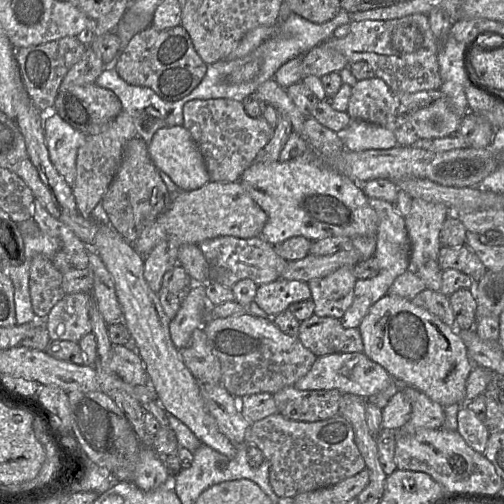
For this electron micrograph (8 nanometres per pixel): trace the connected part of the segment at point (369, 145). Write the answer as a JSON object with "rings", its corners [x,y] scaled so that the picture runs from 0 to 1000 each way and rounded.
{"rings":[[[696,236],[694,246],[671,266],[687,298],[700,302],[774,296],[790,288],[778,260],[714,238]]]}

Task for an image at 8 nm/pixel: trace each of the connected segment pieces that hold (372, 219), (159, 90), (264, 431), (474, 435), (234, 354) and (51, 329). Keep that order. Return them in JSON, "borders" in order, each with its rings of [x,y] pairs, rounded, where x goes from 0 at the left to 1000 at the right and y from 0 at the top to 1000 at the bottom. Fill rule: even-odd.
{"borders":[[[[613,292],[595,310],[571,319],[504,321],[474,355],[484,377],[526,419],[530,438],[520,470],[542,488],[583,468],[601,468],[619,480],[651,470],[742,470],[750,458],[750,429],[732,409],[716,369],[692,351],[647,327],[629,300]]],[[[361,50],[323,60],[298,52],[246,93],[234,109],[230,141],[254,167],[294,173],[321,196],[347,202],[373,190],[397,167],[411,127],[393,109]]],[[[554,819],[542,821],[498,841],[488,861],[488,881],[508,885],[534,915],[536,960],[554,988],[583,988],[603,976],[657,966],[726,931],[724,915],[704,879],[700,849],[677,821],[627,837],[583,835]]],[[[921,802],[911,806],[907,835],[907,857],[921,869],[925,879],[940,895],[960,901],[972,861],[960,835],[952,833]]],[[[492,617],[425,633],[405,643],[403,651],[438,724],[438,762],[470,792],[512,780],[542,784],[569,766],[581,766],[615,736],[629,712],[591,671],[562,661],[540,631],[508,629]]],[[[179,579],[129,585],[87,633],[99,677],[131,675],[155,681],[183,655],[177,609]]]]}

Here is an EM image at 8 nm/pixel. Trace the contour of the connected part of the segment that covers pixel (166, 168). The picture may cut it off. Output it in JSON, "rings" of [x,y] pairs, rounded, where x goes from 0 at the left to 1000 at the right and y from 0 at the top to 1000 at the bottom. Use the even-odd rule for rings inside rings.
{"rings":[[[365,248],[315,254],[294,292],[296,308],[312,335],[329,343],[357,377],[389,377],[417,357],[409,323]]]}

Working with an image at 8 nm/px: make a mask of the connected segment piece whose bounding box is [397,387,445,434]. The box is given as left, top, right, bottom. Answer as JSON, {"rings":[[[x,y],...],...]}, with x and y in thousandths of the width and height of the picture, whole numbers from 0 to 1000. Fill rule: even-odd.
{"rings":[[[796,768],[796,772],[815,802],[815,823],[810,837],[788,853],[792,861],[819,861],[833,849],[879,847],[883,817],[875,804],[819,768]]]}

